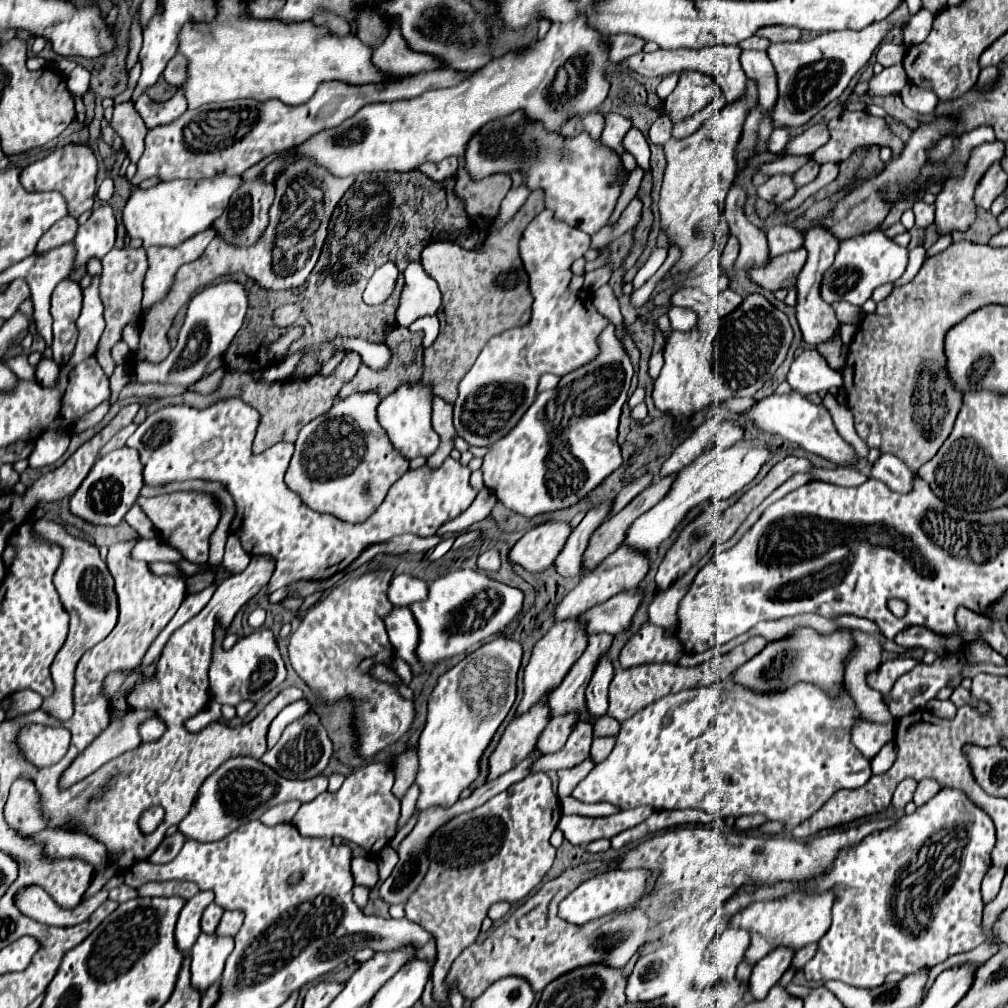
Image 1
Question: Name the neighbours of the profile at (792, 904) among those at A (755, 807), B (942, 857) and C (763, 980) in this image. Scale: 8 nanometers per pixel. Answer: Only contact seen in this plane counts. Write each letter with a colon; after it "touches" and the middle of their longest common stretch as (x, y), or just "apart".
A: apart
B: touches (831, 907)
C: touches (775, 949)

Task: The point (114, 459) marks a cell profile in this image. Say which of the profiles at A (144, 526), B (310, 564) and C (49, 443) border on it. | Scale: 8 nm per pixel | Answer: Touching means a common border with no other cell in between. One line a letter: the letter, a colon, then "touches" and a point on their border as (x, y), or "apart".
A: touches (129, 511)
B: touches (140, 460)
C: apart

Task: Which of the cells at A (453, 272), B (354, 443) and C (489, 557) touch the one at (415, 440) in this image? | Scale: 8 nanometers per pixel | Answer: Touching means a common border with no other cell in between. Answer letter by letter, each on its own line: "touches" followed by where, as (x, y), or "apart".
A: touches (430, 385)
B: touches (387, 435)
C: apart

